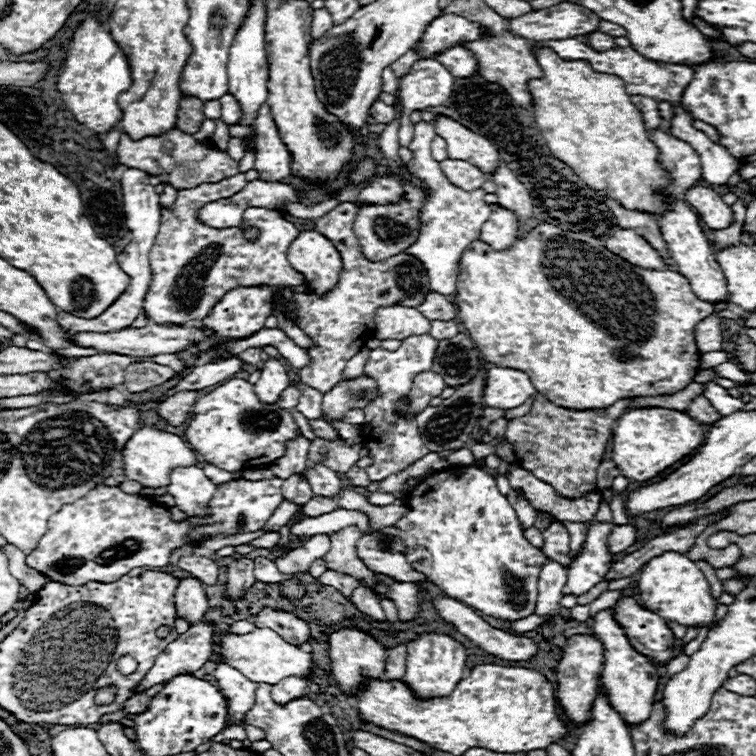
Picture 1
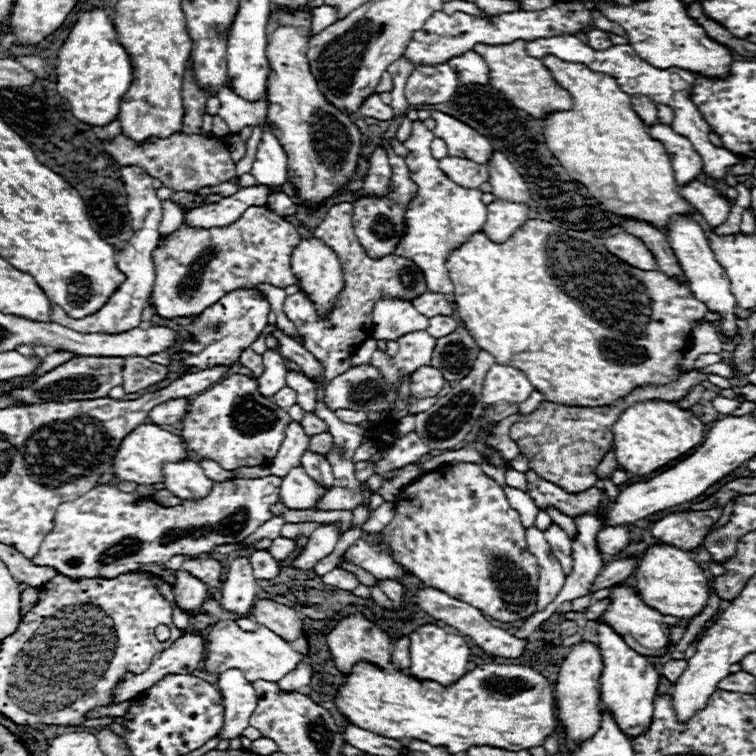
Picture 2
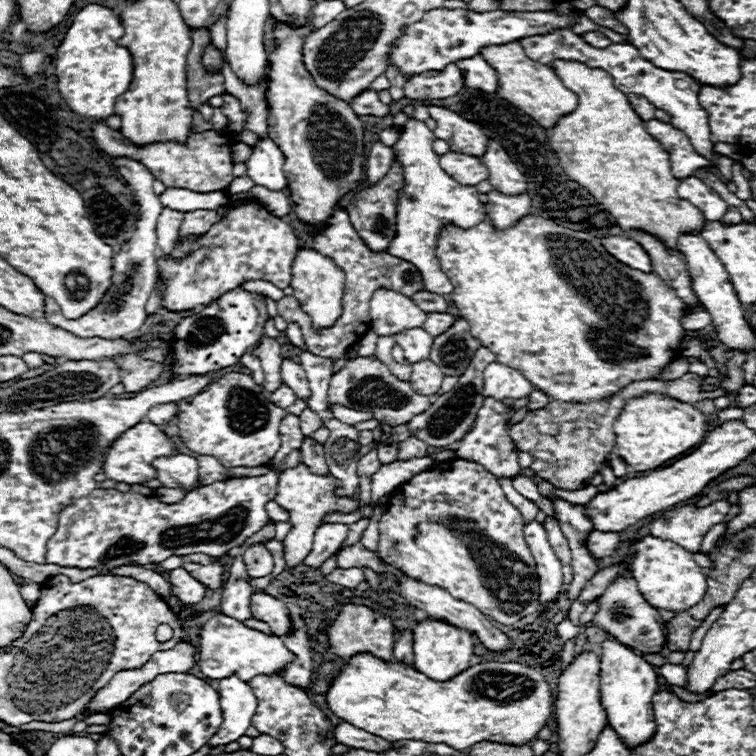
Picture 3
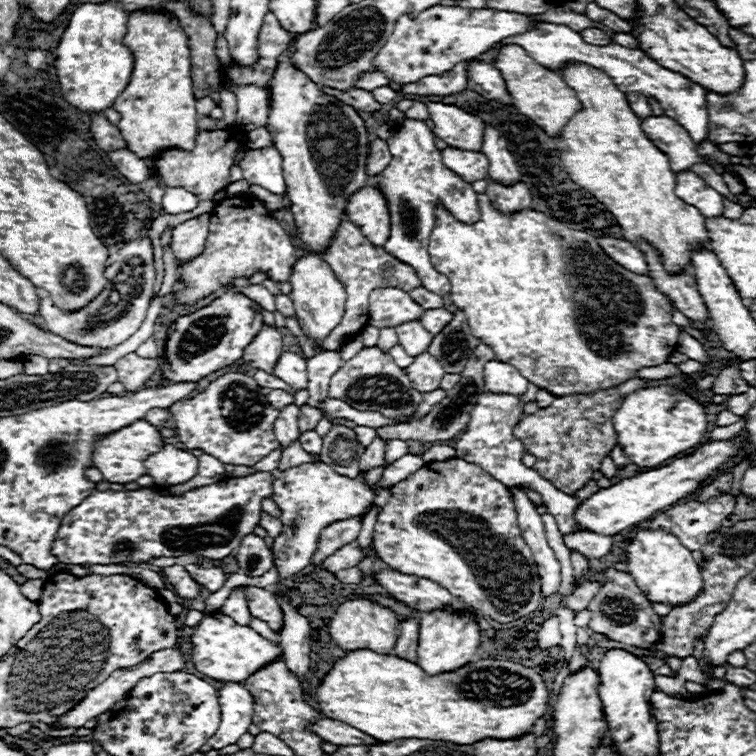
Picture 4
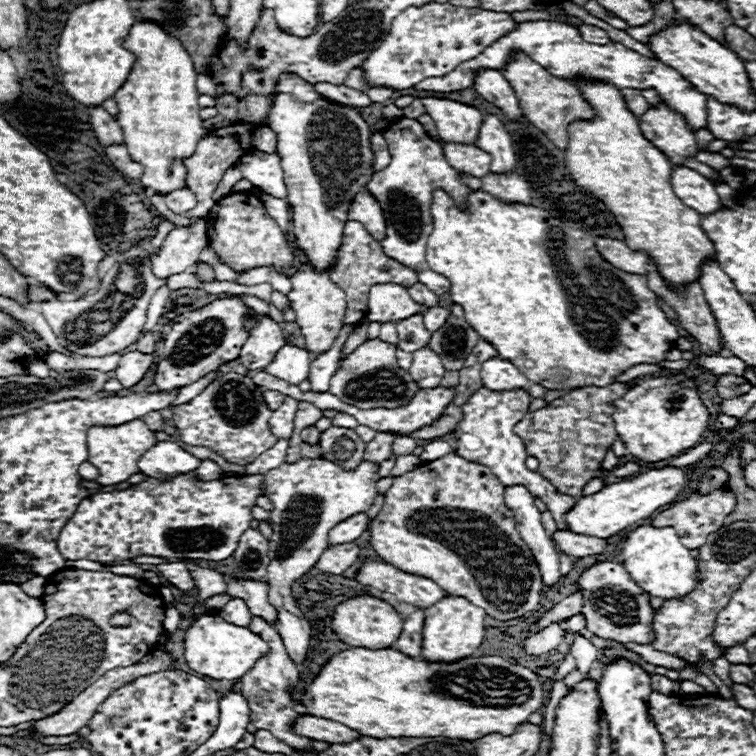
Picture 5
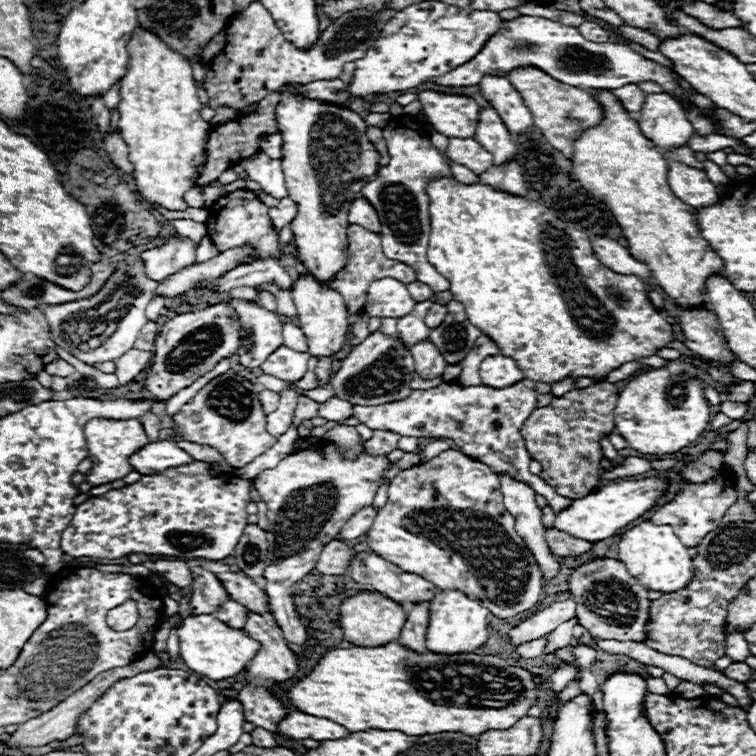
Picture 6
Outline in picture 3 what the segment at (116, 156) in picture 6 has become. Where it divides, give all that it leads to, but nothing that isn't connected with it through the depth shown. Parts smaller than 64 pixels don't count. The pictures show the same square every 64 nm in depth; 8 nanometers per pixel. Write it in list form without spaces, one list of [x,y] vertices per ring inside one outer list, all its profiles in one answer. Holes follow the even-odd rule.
[[[120,158],[120,160],[116,160],[116,166],[132,190],[138,218],[136,218],[134,236],[114,256],[114,282],[112,282],[110,290],[104,294],[102,302],[94,310],[90,310],[88,314],[84,314],[78,320],[64,318],[58,304],[52,298],[46,298],[46,320],[54,326],[62,326],[64,330],[70,330],[72,334],[78,334],[80,338],[94,338],[94,336],[98,336],[98,338],[126,338],[126,336],[134,334],[136,330],[140,330],[140,326],[146,320],[146,312],[144,312],[146,300],[150,298],[154,284],[156,284],[156,278],[158,278],[156,222],[158,222],[160,212],[162,212],[162,204],[152,190],[154,176],[150,174],[150,170],[146,170],[146,166],[142,166],[140,162],[134,162],[134,160]]]

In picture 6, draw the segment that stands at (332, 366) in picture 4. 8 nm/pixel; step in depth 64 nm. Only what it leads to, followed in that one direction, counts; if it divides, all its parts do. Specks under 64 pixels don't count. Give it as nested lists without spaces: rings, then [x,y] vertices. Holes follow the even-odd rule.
[[[322,356],[322,358],[318,358],[318,366],[316,366],[316,384],[318,386],[328,384],[330,374],[332,374],[332,358],[334,356]]]

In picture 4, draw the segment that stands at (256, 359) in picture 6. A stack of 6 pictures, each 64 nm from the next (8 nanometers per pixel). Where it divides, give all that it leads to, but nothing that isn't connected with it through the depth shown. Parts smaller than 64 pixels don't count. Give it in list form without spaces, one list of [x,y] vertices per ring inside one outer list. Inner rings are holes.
[[[262,326],[258,338],[254,338],[250,346],[246,346],[246,354],[242,360],[252,368],[260,368],[268,374],[274,374],[274,364],[278,362],[280,354],[282,354],[282,336],[278,334],[278,330]]]

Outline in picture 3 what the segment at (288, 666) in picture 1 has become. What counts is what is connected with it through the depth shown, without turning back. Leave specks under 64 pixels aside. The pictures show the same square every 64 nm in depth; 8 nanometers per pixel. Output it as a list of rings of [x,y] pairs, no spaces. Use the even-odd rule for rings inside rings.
[[[218,614],[216,618],[208,620],[200,634],[200,660],[198,666],[202,674],[208,678],[226,678],[226,674],[238,674],[244,682],[250,682],[254,676],[260,674],[282,674],[286,666],[296,656],[286,648],[282,638],[274,634],[264,634],[260,630],[252,630],[242,626],[238,620]]]

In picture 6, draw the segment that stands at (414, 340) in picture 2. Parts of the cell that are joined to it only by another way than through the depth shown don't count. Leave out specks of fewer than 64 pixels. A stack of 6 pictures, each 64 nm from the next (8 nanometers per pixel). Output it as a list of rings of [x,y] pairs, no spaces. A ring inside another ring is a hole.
[[[436,294],[434,298],[426,300],[426,302],[418,302],[416,308],[406,314],[406,318],[398,318],[398,334],[402,338],[402,344],[410,350],[414,344],[422,342],[422,340],[428,340],[428,334],[430,334],[430,328],[426,328],[424,324],[424,316],[426,312],[430,310],[430,306],[436,302]]]

